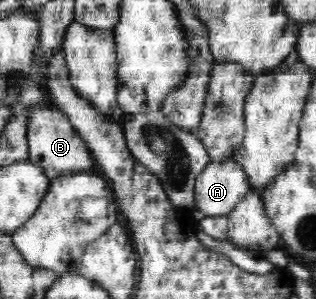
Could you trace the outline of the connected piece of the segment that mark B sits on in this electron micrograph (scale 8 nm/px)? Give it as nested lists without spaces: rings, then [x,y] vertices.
[[[38,104],[28,114],[27,141],[29,142],[29,161],[44,169],[44,174],[52,180],[56,176],[68,175],[76,171],[90,171],[94,165],[91,152],[84,139],[76,132],[70,119],[60,109],[48,104]]]

